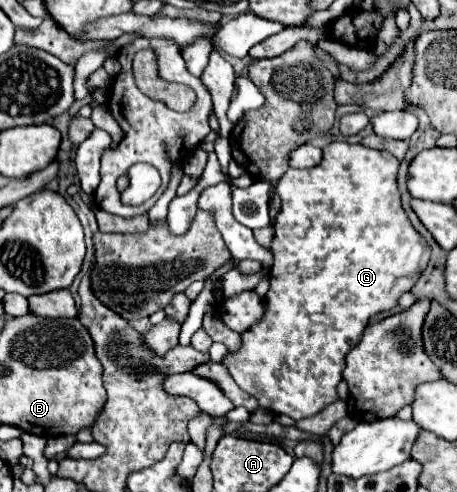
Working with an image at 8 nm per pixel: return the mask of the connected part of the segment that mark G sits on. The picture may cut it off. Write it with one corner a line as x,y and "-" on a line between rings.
332,142
322,150
322,162
314,168
306,170
294,170
288,168
288,172
280,178
276,186
276,194
282,200
282,210
278,218
274,220
274,240
272,240
272,254
274,254
274,264
270,268
270,290
266,294
268,308
264,308
264,320
260,324
254,324
248,328
248,332
242,332
242,344
236,352
228,352
222,364
228,368
228,372
234,376
234,382
254,396
262,408
268,408
274,414
286,414
294,420
302,420
308,416
314,416
322,412
326,406
338,402
338,392
336,386
342,380
344,364
346,364
346,354
360,342
362,330
366,328
368,320
380,312
386,312
396,306
398,298
408,292
414,282
418,280
420,272
426,268
428,258
430,258
430,248
422,240
422,236
412,228
410,220
406,218
402,206
400,206
400,192
396,186
396,172
398,172
398,160
388,152
388,150
372,150
360,144
348,144
348,142

